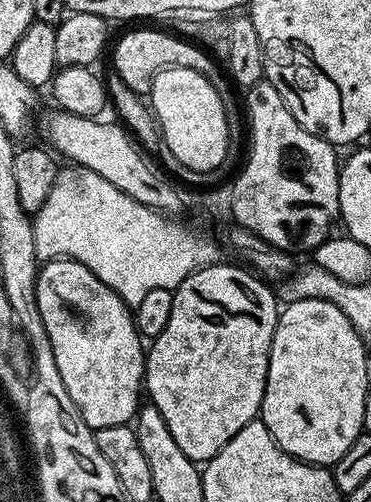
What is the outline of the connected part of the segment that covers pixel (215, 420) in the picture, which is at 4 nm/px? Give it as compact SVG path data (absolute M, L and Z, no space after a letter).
M208 264L193 271L175 289L173 292L173 312L169 312L169 324L165 324L165 332L161 332L161 336L154 338L145 354L146 397L151 397L148 398L150 405L155 406L157 412L161 412L161 416L165 420L165 428L169 428L169 433L173 435L173 440L177 440L177 445L181 447L181 452L185 452L185 456L189 456L189 460L193 460L197 464L206 464L210 458L217 456L217 452L221 452L221 448L225 448L225 444L229 444L229 440L233 440L233 436L237 436L237 432L241 432L241 428L245 428L245 424L256 421L260 417L263 409L263 393L265 392L267 369L269 368L271 341L273 340L273 332L281 309L280 303L277 301L276 291L274 294L263 283L266 281L262 277L256 276L250 269L244 268L242 265L239 265L240 267L215 265Z

